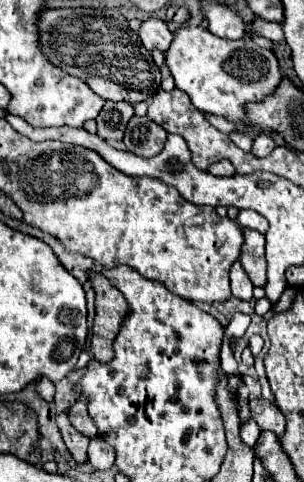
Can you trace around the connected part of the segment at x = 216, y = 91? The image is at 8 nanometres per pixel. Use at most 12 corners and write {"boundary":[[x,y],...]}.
{"boundary":[[183,25],[167,49],[175,85],[199,111],[259,129],[247,105],[281,85],[273,51]]}

